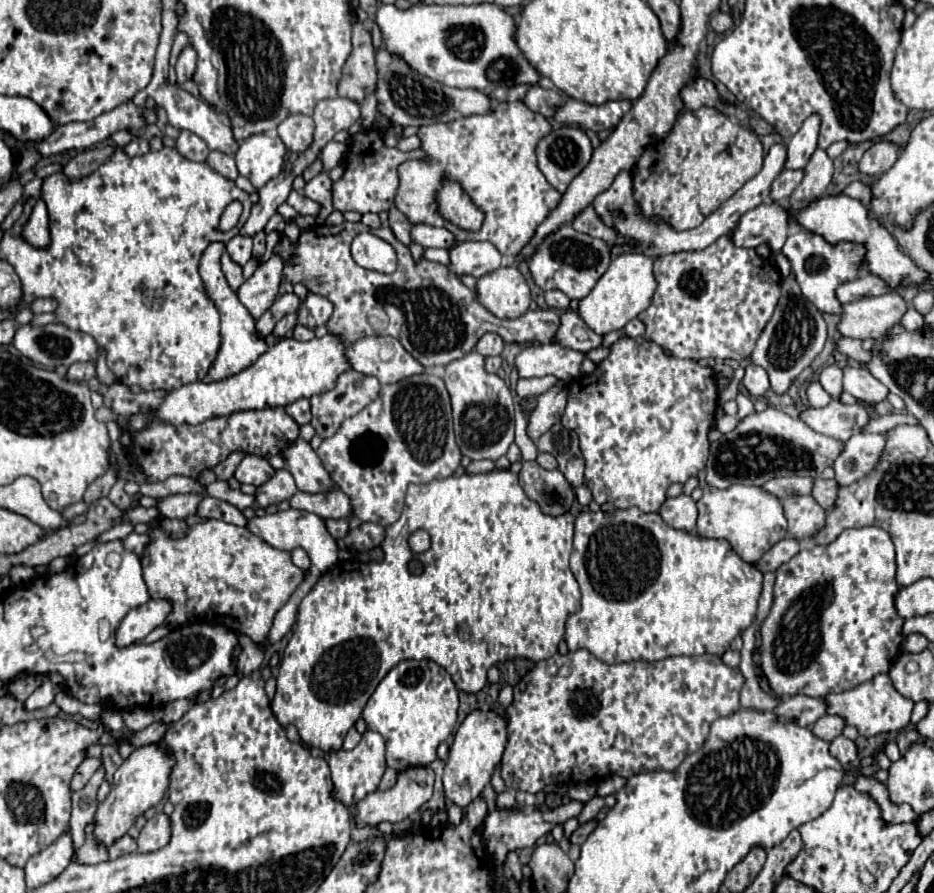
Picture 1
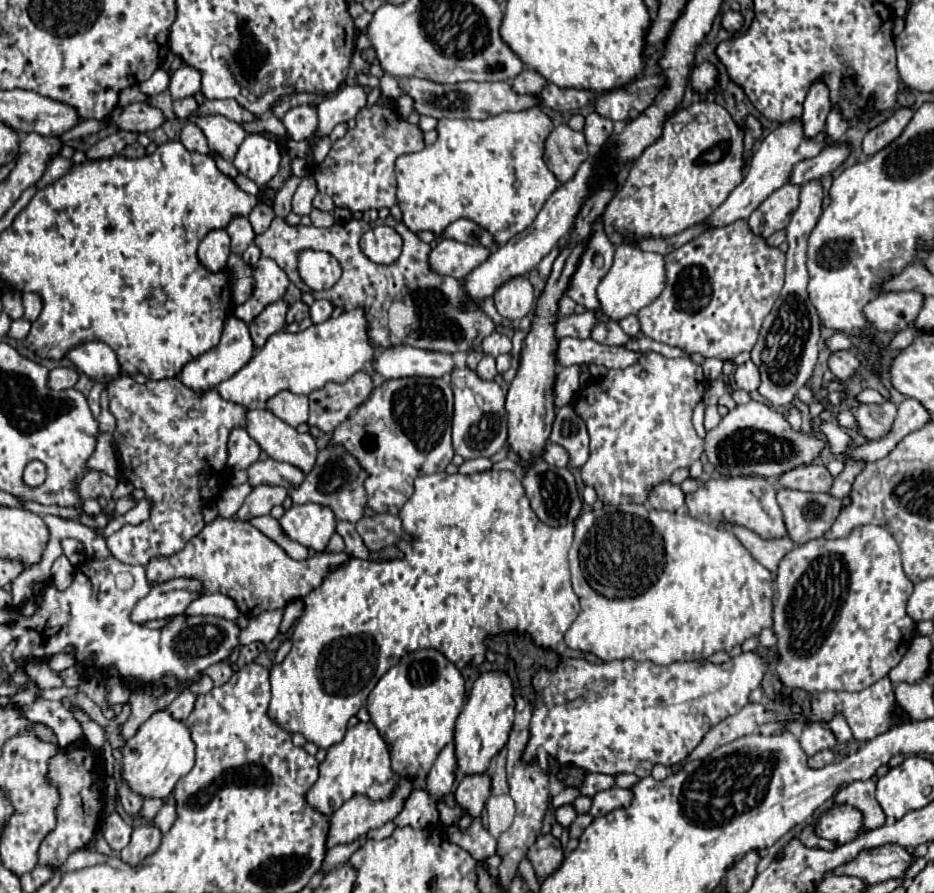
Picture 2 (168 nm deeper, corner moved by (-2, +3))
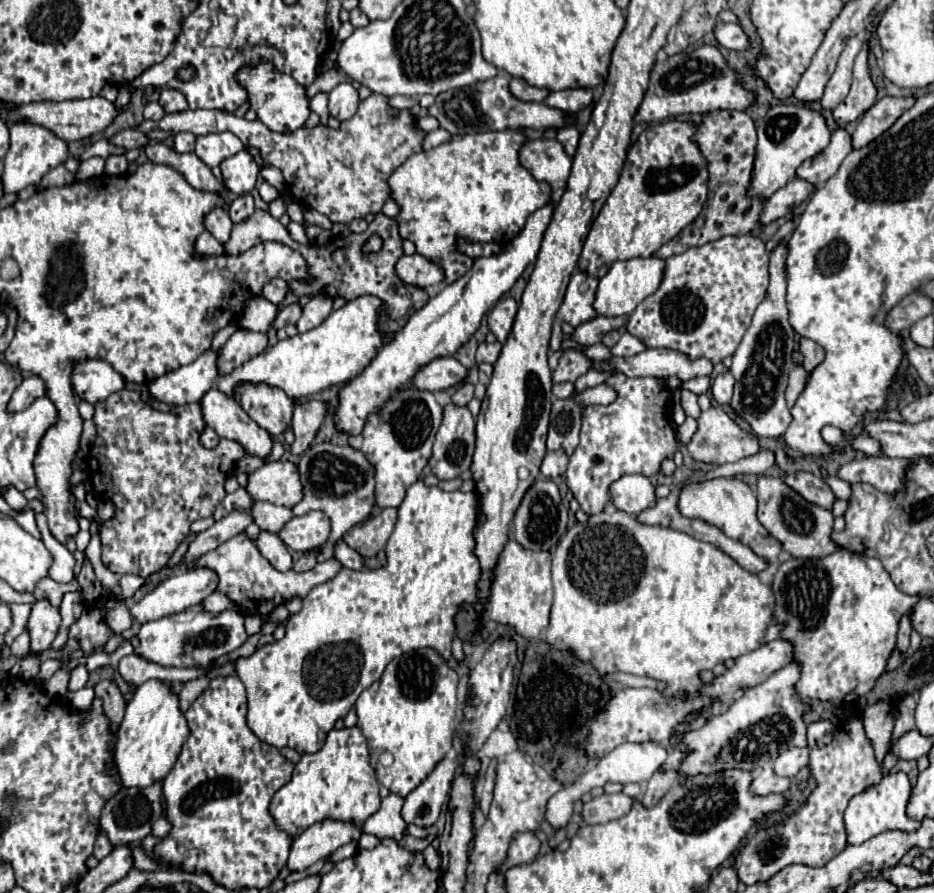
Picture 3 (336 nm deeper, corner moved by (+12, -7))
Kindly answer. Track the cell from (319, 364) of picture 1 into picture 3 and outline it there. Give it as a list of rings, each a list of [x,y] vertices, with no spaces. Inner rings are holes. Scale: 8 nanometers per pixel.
[[[362,295],[348,301],[344,307],[332,311],[324,323],[318,327],[278,341],[266,353],[250,359],[230,375],[218,377],[216,387],[226,395],[234,395],[236,383],[268,383],[272,387],[284,389],[292,399],[306,397],[324,391],[332,385],[344,385],[354,379],[380,351],[384,345],[384,333],[378,327],[382,313],[382,301],[374,295]]]

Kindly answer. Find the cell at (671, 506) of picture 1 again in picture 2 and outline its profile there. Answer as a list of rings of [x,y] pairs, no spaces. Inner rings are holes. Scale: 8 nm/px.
[[[660,483],[656,485],[650,495],[648,495],[648,503],[654,509],[660,511],[668,511],[668,513],[676,513],[678,509],[684,507],[684,491],[672,483]]]

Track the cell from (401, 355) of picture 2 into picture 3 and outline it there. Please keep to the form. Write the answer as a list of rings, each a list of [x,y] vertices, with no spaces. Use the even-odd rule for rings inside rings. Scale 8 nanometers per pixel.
[[[440,357],[418,369],[414,375],[414,387],[422,391],[444,391],[458,385],[468,375],[468,369],[454,357]]]

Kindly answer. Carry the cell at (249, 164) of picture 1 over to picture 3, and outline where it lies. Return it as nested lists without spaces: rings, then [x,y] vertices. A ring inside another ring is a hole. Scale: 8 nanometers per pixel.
[[[240,151],[234,157],[224,159],[220,163],[220,169],[222,169],[224,185],[226,185],[226,189],[230,187],[232,193],[244,195],[254,189],[256,179],[258,179],[258,165],[250,157],[248,151]]]

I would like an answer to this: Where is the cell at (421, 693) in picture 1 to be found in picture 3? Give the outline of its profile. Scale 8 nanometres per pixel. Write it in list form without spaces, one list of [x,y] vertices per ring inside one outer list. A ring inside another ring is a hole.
[[[418,649],[392,659],[380,677],[376,693],[374,689],[366,689],[358,697],[358,727],[368,739],[370,765],[374,767],[378,781],[392,793],[406,797],[450,751],[460,721],[456,687],[458,673],[448,667],[446,659],[434,649]],[[382,751],[394,755],[390,767],[378,763]]]

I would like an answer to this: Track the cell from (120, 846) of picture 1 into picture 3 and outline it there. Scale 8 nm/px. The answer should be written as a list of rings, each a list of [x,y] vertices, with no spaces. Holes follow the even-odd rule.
[[[100,833],[100,835],[98,835],[98,839],[96,839],[96,845],[94,845],[94,857],[100,861],[100,859],[102,859],[102,857],[106,857],[110,851],[112,851],[110,841]]]

